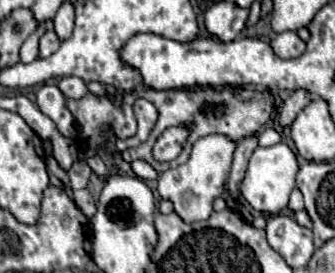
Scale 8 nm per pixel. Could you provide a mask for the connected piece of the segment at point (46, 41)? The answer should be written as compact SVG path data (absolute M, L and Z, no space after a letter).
M45 32L41 36L41 40L39 40L39 58L51 56L59 48L59 44L61 44L61 40L59 40L59 36L55 32Z

